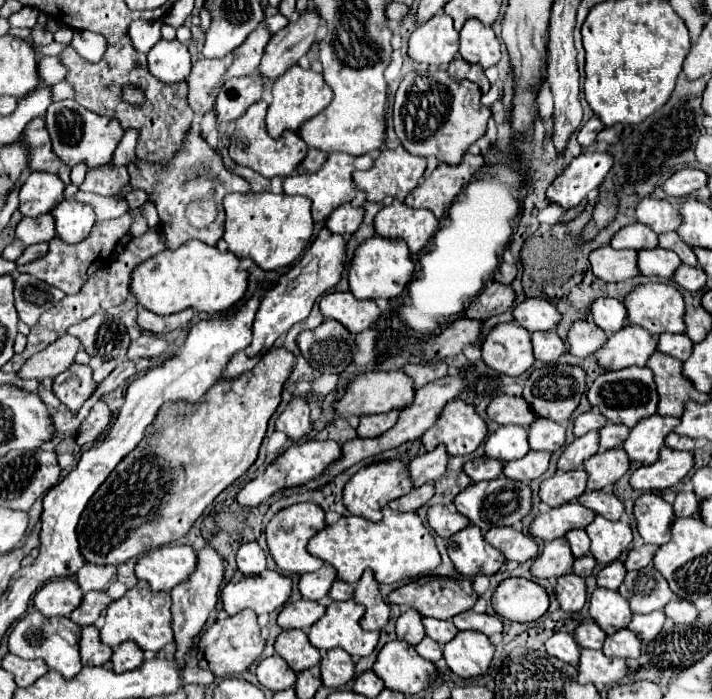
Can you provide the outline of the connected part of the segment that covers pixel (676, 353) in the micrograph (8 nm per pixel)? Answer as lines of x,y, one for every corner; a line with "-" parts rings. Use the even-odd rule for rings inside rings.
660,334
658,350
684,362
692,354
692,342
686,334

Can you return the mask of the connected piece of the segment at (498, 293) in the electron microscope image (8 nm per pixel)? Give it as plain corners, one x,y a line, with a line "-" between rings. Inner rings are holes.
488,282
482,288
482,292
478,294
478,298
474,298
474,302
464,310
464,318
486,320
490,316
502,314
502,312
512,308
514,298
516,296
514,296
512,286
498,284
498,282

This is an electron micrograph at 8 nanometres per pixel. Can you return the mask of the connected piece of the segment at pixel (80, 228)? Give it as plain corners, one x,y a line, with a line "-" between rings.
62,200
60,204
56,204
52,208
52,216
56,218
58,238
62,238
66,244
82,242
96,222
92,206
72,200

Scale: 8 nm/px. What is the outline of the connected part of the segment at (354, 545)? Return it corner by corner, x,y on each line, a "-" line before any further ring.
388,506
382,508
382,522
374,524
360,516
342,516
338,522
322,528
308,542
308,552
324,562
332,564
338,572
338,578
356,584
366,568
374,570
374,576
380,584
412,582
440,564
440,554
436,550
434,538
428,528
422,524
414,512
396,512

